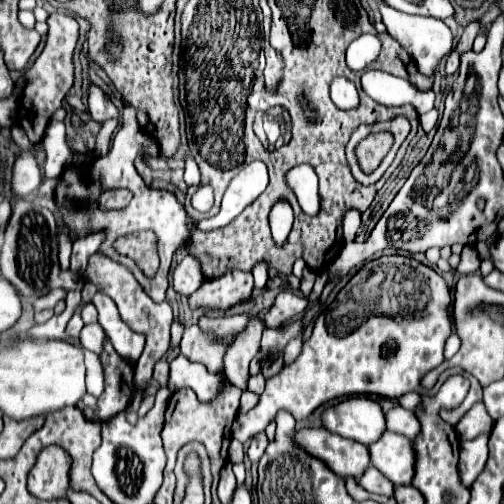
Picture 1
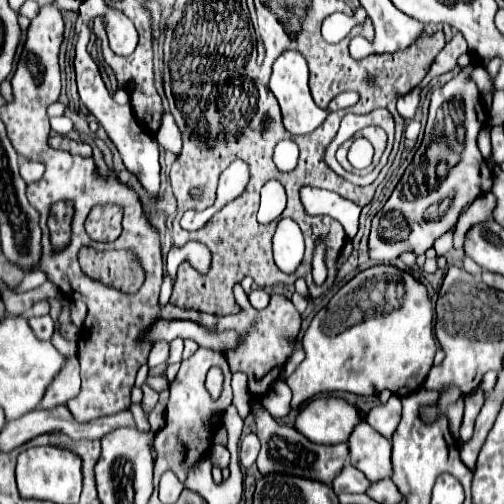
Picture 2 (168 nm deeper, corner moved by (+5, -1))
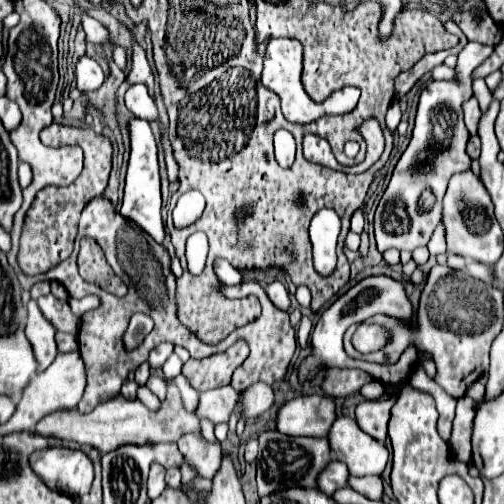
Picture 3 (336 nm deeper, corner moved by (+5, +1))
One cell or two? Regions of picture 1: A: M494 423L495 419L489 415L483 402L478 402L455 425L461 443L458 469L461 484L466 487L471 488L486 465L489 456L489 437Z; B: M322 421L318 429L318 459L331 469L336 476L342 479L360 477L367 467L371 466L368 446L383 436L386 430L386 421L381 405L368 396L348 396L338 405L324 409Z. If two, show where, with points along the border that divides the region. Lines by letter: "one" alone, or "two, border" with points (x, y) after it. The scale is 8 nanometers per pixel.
A: two, border (490, 432), (482, 432), (474, 438), (460, 441)
B: two, border (325, 429), (346, 438), (367, 446)

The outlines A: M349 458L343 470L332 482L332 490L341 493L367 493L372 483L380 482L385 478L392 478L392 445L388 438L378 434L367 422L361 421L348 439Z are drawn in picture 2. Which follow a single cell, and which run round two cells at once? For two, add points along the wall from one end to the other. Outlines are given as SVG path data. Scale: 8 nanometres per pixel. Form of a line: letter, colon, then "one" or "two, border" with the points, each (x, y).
A: two, border (348, 462), (354, 465), (371, 483)

